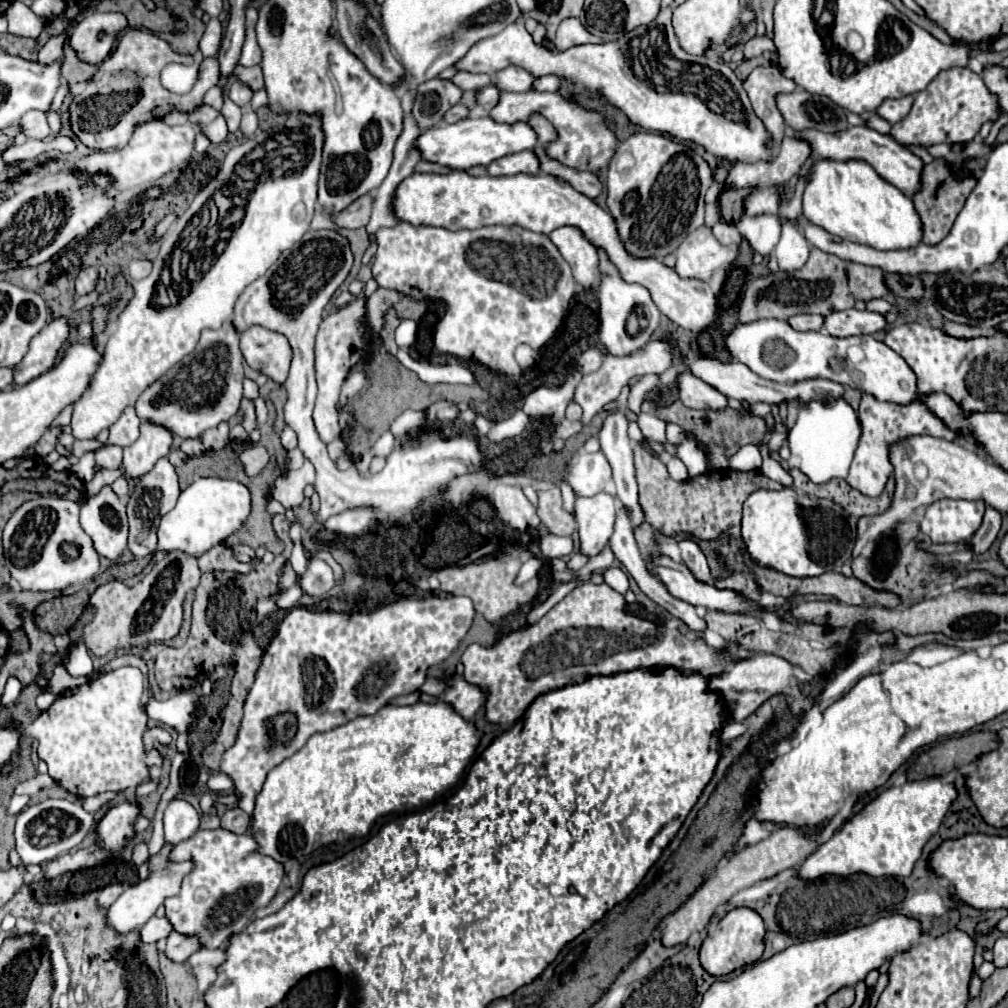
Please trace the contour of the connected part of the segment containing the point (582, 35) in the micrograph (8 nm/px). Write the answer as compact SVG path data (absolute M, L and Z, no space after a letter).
M564 18L556 30L556 38L554 38L554 46L558 46L558 50L566 50L570 46L582 44L582 42L600 42L598 38L594 38L578 18Z

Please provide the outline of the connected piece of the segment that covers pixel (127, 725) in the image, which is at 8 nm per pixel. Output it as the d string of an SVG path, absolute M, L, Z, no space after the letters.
M126 666L126 668L112 670L112 672L108 672L108 674L102 674L102 676L94 678L92 682L88 682L88 684L84 684L84 686L78 686L78 688L74 688L74 690L64 690L64 692L56 698L56 702L54 702L46 712L42 712L42 714L27 727L23 727L14 719L8 721L4 726L16 724L20 730L26 730L26 728L28 728L28 734L22 734L20 740L24 736L38 740L38 758L48 764L48 774L50 774L62 788L66 788L68 792L72 792L72 794L76 794L76 796L80 796L80 798L84 798L84 796L98 796L98 794L104 794L104 792L116 792L116 790L124 790L124 788L136 788L140 782L144 782L144 780L148 778L148 768L150 768L150 766L162 766L162 754L160 754L156 748L146 750L146 748L144 748L144 742L142 742L142 734L144 734L146 722L148 722L148 716L146 716L146 712L144 712L144 708L142 708L142 702L140 702L140 700L142 700L142 692L144 692L144 676L142 676L142 672L140 672L138 668Z

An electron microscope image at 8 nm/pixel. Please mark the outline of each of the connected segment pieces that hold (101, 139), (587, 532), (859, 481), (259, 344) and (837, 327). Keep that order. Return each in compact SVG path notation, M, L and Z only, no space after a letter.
M128 30L118 40L118 48L110 54L106 62L98 66L94 78L86 84L82 94L74 96L70 104L70 122L74 134L92 150L122 148L128 144L134 128L148 120L148 114L158 112L158 106L174 106L176 110L190 112L200 104L200 94L204 90L194 88L188 94L174 94L160 84L160 72L170 62L192 64L192 56L176 54L166 40L154 36L148 30Z
M606 492L594 498L576 496L574 518L580 532L580 552L594 556L610 540L616 518L616 498Z
M862 394L862 402L858 408L858 420L862 426L862 438L854 456L854 462L850 466L850 474L846 482L862 492L864 496L880 496L886 488L886 482L890 476L894 476L894 466L890 462L890 448L896 442L902 442L910 436L936 436L944 440L958 440L958 432L948 428L942 418L938 418L920 398L910 404L894 404L894 402L880 402L872 394Z
M250 326L240 334L240 350L250 368L266 374L276 384L286 382L292 350L284 334L274 334L262 326Z
M856 308L842 310L838 314L830 314L830 318L826 318L824 324L828 326L828 334L836 338L874 334L888 326L884 314L870 312L870 310L856 310Z

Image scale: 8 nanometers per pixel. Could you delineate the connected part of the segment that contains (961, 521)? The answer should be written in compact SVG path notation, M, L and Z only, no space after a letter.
M942 498L932 502L920 522L920 532L934 544L964 542L982 524L984 502Z

